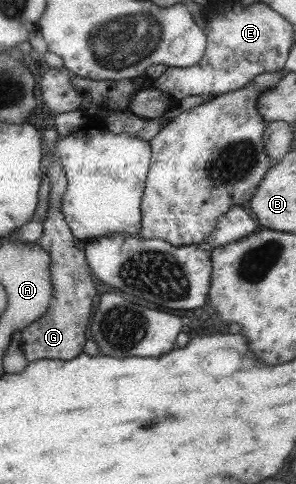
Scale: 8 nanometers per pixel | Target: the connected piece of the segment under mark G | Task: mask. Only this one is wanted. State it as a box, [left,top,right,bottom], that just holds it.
[18,150,96,362]

